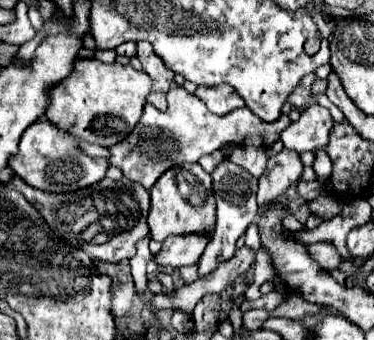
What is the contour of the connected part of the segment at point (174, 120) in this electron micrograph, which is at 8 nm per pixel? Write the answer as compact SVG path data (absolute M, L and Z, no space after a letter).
M175 87L167 93L167 111L155 109L151 103L145 105L143 117L139 125L135 125L133 133L129 133L119 145L109 149L109 163L123 171L123 177L141 183L151 189L153 183L171 167L179 163L197 163L203 155L219 151L223 147L271 147L281 131L291 125L287 115L281 115L273 123L265 123L251 113L251 109L241 107L223 117L213 115L203 101L195 95L189 95L183 87Z

